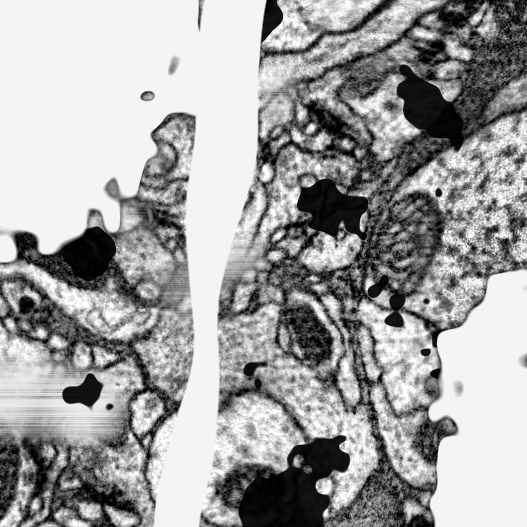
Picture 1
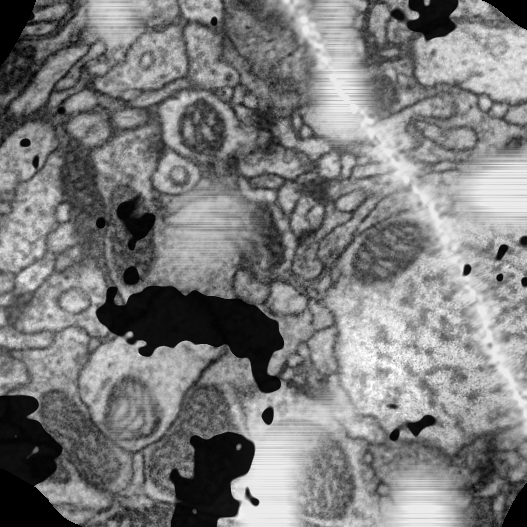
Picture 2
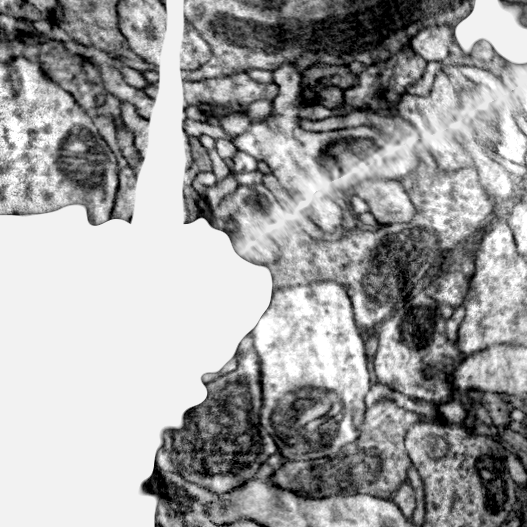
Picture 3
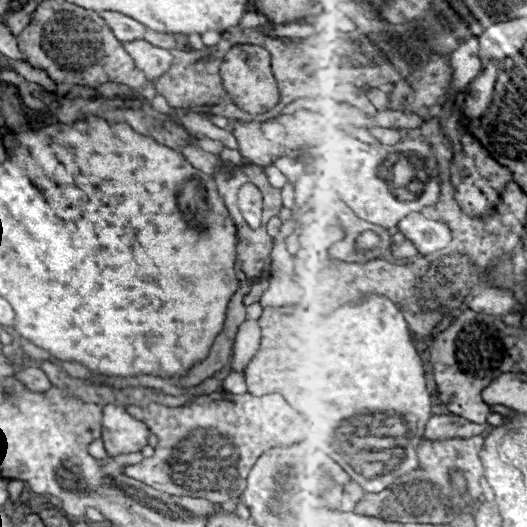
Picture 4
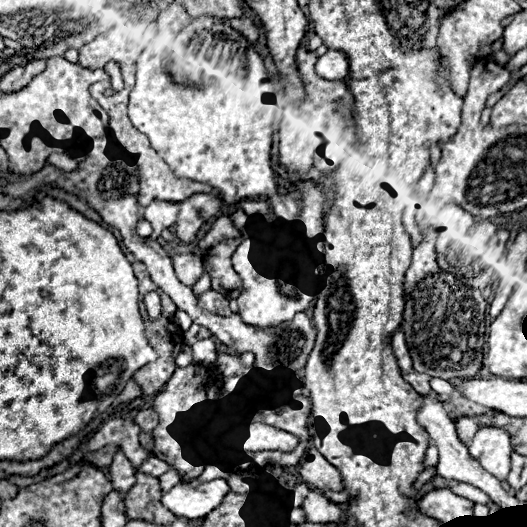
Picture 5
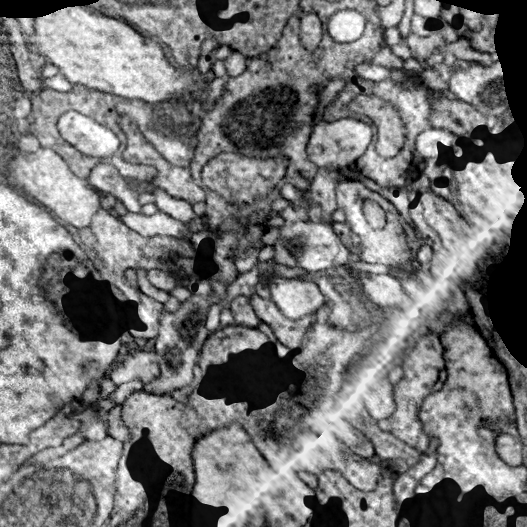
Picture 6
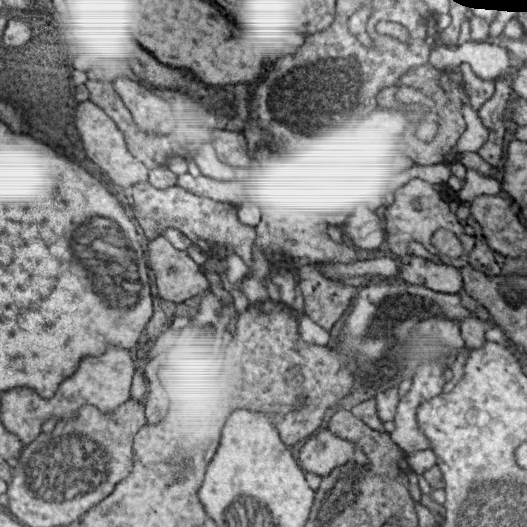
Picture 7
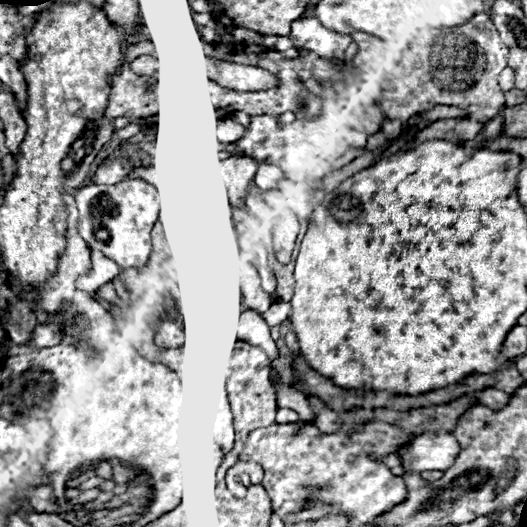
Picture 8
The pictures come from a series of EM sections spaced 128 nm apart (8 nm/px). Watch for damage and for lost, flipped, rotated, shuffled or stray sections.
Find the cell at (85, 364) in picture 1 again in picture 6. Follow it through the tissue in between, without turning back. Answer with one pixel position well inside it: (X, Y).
(381, 402)

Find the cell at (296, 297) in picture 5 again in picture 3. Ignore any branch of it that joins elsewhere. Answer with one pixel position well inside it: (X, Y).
(292, 154)

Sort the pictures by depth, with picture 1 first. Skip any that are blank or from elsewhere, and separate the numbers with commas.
1, 7, 6, 2, 3, 4, 8, 5

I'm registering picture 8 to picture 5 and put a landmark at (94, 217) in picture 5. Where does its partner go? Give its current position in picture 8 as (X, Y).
(301, 355)

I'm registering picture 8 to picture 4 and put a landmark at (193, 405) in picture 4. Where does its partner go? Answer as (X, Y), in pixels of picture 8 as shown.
(332, 434)

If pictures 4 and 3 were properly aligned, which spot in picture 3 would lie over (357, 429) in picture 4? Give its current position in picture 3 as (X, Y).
(295, 398)

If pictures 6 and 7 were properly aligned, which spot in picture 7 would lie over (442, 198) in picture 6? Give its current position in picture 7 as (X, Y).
(485, 187)

